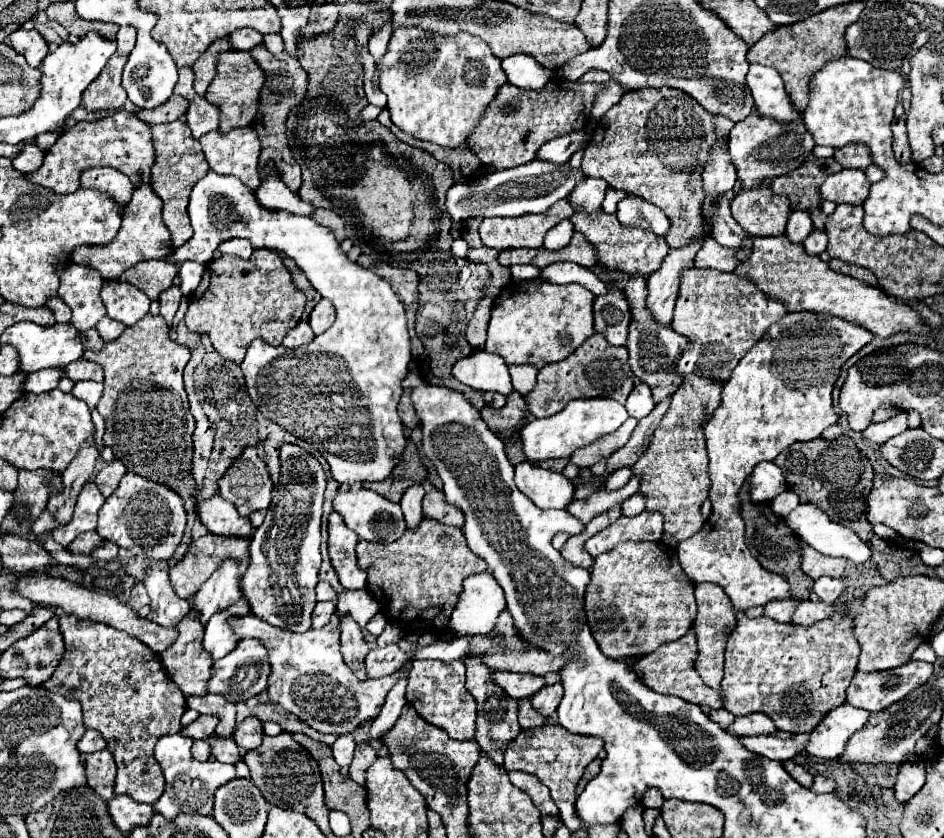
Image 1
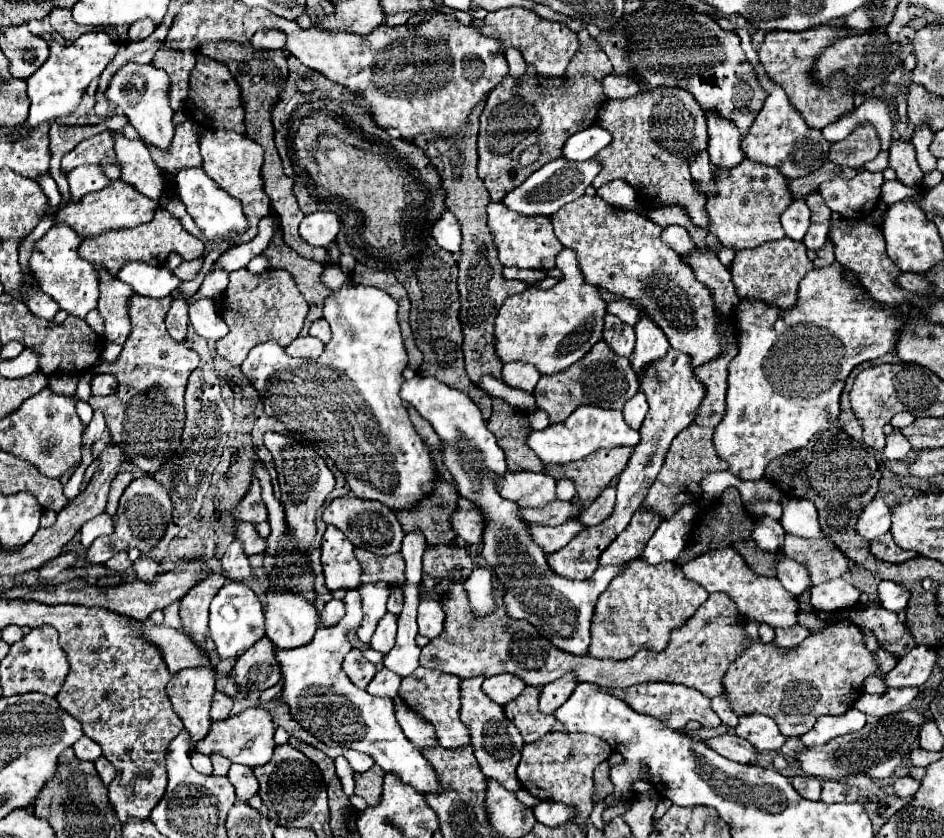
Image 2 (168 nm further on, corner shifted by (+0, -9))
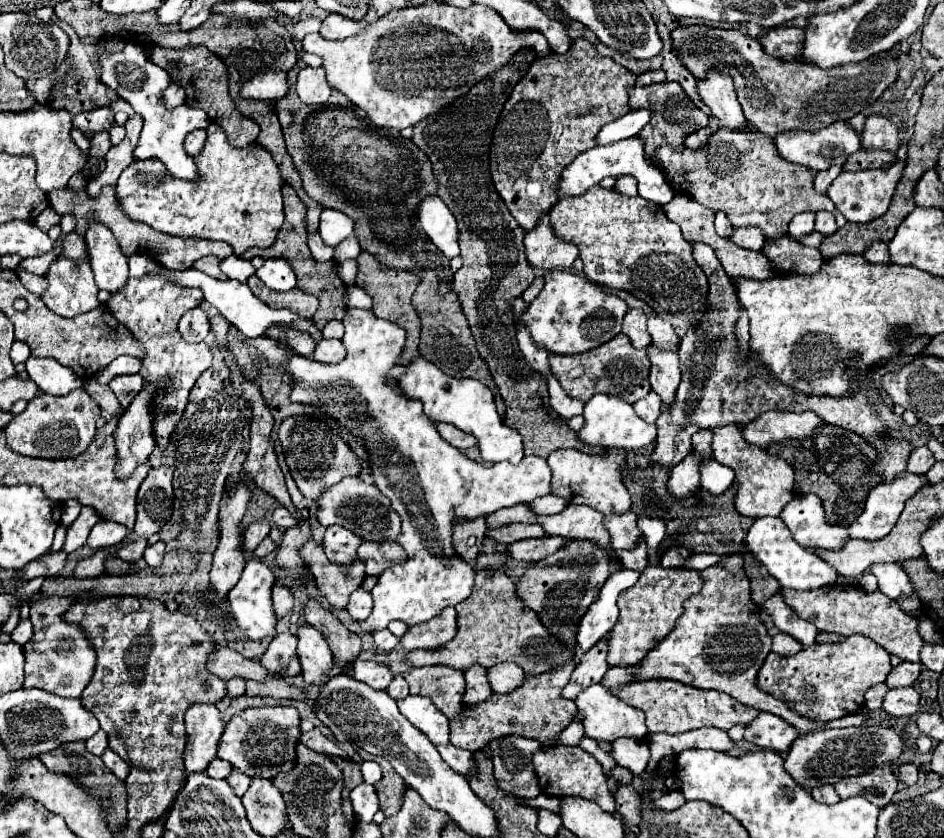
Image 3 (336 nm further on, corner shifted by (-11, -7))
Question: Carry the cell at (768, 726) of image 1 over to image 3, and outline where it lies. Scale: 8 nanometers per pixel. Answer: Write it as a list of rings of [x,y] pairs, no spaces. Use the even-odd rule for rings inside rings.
[[[761,711],[753,723],[745,727],[745,739],[773,751],[787,751],[791,743],[799,737],[799,731],[777,715]]]

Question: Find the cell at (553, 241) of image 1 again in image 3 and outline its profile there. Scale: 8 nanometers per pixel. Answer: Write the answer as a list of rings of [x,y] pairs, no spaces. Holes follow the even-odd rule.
[[[549,271],[545,275],[543,291],[527,305],[525,313],[521,315],[521,325],[525,325],[531,339],[549,353],[579,355],[611,341],[621,331],[623,315],[627,311],[629,307],[625,301],[605,293],[587,277],[569,271]]]

